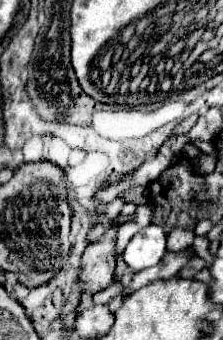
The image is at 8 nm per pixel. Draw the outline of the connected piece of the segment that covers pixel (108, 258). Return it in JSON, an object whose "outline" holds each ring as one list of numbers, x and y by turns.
{"outline":[[120,223,112,225,96,243,88,245,82,255,80,281,84,285,84,295,94,295,108,287,116,271,116,235]]}

